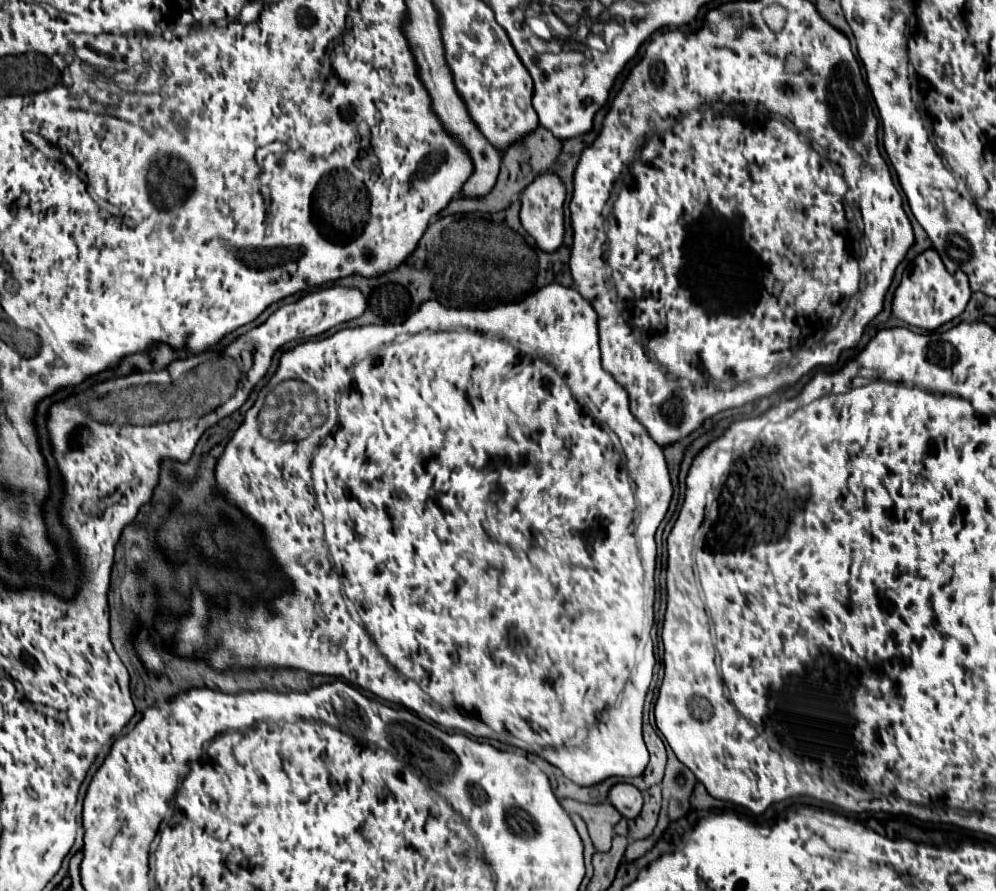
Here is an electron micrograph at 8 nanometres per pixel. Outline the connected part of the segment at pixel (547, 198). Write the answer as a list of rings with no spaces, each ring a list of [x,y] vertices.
[[[555,173],[539,175],[521,197],[521,225],[535,239],[537,247],[545,253],[553,253],[563,243],[563,203],[565,203],[565,185]]]

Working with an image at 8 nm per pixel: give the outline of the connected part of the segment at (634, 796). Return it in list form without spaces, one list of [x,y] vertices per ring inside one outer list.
[[[617,783],[615,787],[611,787],[609,801],[625,819],[635,819],[643,807],[641,791],[629,783]]]

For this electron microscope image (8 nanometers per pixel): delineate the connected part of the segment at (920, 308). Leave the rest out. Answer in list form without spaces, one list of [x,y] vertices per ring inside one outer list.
[[[929,249],[915,259],[911,277],[903,279],[901,285],[897,287],[893,297],[893,315],[913,327],[933,331],[945,325],[947,321],[959,317],[965,311],[969,297],[971,297],[971,289],[967,275],[963,271],[951,275],[945,269],[939,253],[935,253],[935,249]]]

